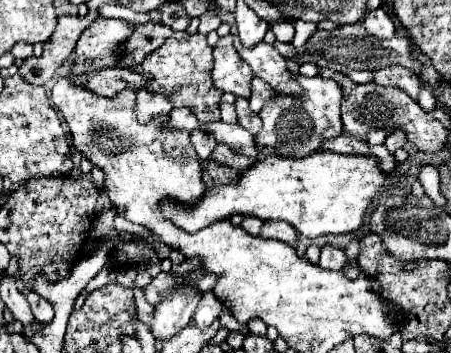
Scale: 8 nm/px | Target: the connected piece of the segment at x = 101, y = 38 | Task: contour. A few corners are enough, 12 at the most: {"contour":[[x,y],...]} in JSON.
{"contour":[[96,17],[76,43],[70,77],[112,65],[134,33],[128,21]]}

